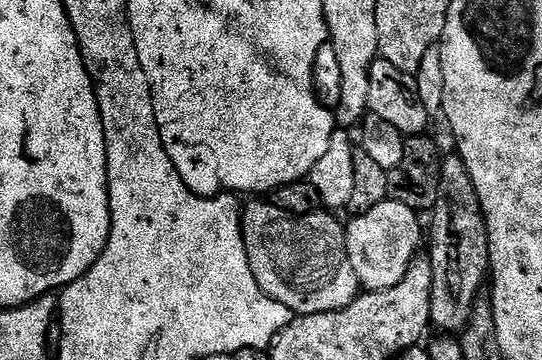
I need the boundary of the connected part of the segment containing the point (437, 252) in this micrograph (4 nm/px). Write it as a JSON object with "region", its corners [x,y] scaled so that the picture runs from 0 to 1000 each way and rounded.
{"region":[[[841,428],[825,431],[815,450],[815,481],[808,508],[804,561],[790,608],[790,678],[793,667],[793,725],[797,800],[793,806],[793,897],[815,928],[845,928],[867,892],[875,869],[875,839],[884,825],[889,783],[899,781],[904,753],[904,678],[897,667],[897,611],[889,603],[889,575],[871,517],[871,500],[856,450]]]}

